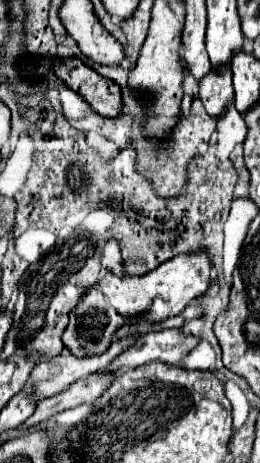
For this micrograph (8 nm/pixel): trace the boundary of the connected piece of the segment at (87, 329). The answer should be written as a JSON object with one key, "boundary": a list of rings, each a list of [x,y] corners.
{"boundary":[[[191,253],[177,255],[171,261],[165,261],[157,269],[147,275],[113,275],[105,273],[99,281],[85,291],[79,305],[69,313],[69,325],[65,327],[61,339],[63,345],[77,357],[101,355],[113,343],[113,335],[119,327],[123,327],[125,319],[147,317],[149,323],[161,323],[173,315],[179,315],[185,305],[197,297],[201,297],[211,281],[211,261],[209,255]]]}

